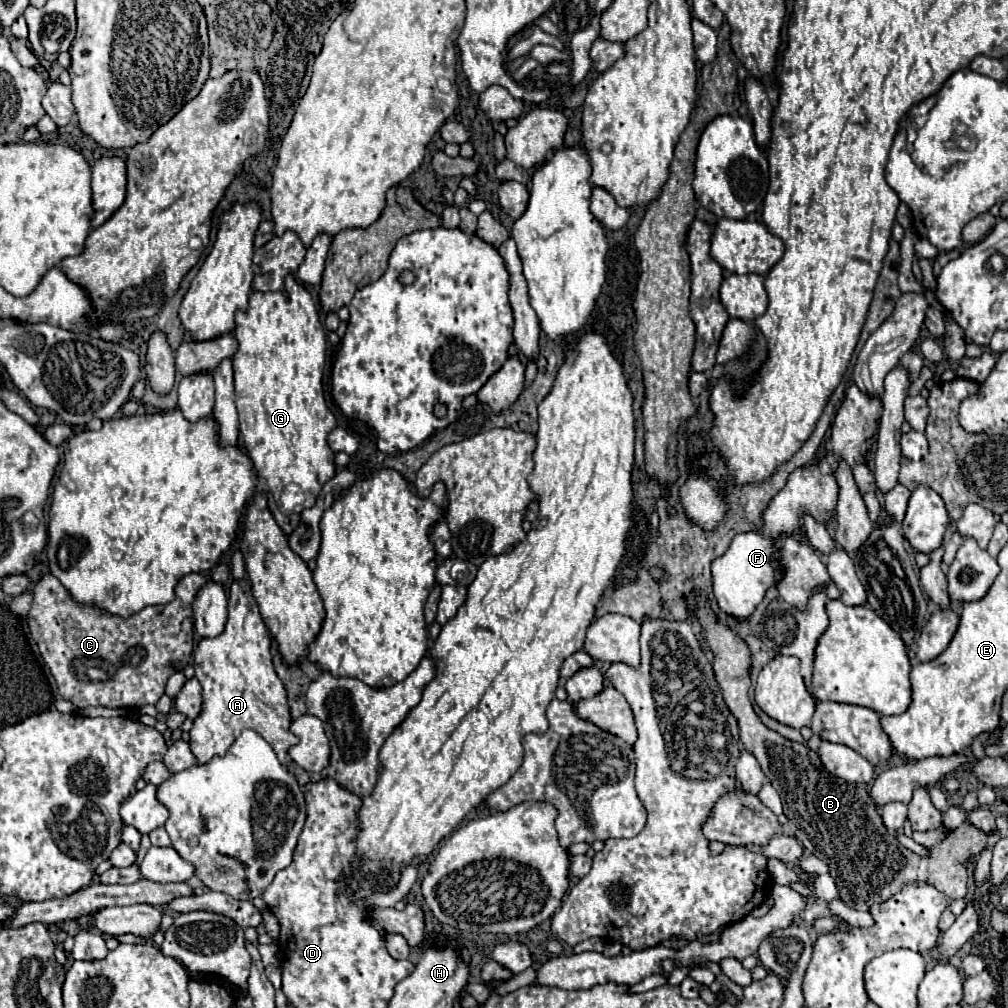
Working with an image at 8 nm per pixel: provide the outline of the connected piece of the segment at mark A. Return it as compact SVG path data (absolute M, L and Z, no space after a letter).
M232 580L224 632L214 638L202 638L194 650L196 678L204 688L202 710L190 730L190 748L198 764L208 762L212 756L226 754L234 742L234 730L242 732L246 728L260 732L274 748L278 760L288 764L288 748L296 744L298 738L290 732L292 718L286 688L274 672L270 644L272 638L252 596L250 580Z

